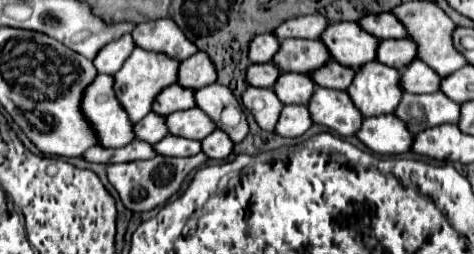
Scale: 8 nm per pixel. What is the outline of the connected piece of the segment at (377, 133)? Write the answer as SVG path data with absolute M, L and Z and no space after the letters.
M393 114L363 118L363 124L355 136L369 150L385 156L409 152L413 144L413 134Z

